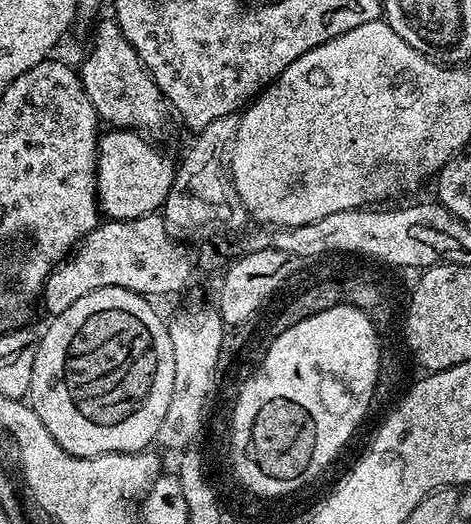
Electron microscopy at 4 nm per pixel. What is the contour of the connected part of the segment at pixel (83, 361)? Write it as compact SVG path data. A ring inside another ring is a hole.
M101 287L97 291L89 291L89 295L81 295L63 313L54 314L50 318L47 330L41 333L35 347L33 363L33 379L29 404L31 410L45 425L45 431L57 441L60 447L74 457L92 457L102 453L138 453L146 450L150 441L154 442L161 431L161 419L165 419L165 411L169 407L169 398L173 396L173 343L169 339L167 321L159 318L159 313L150 305L148 298L142 293L134 293L125 287Z

